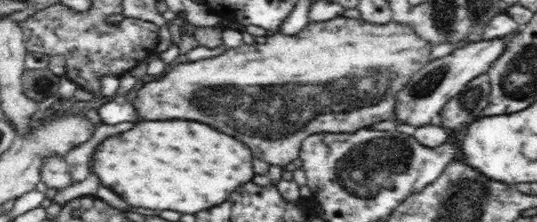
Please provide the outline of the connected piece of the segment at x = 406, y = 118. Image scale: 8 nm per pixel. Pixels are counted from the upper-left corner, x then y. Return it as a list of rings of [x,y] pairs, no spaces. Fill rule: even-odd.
[[[507,38],[479,40],[469,42],[461,48],[455,48],[450,54],[429,62],[415,73],[401,91],[397,91],[397,113],[394,121],[401,125],[411,125],[416,129],[435,122],[444,106],[456,96],[475,77],[485,74],[489,65],[503,53]]]

